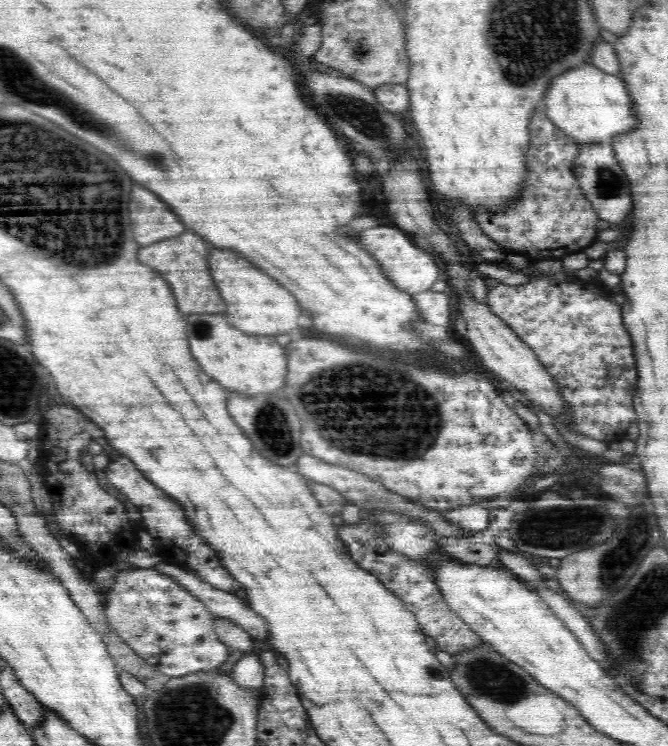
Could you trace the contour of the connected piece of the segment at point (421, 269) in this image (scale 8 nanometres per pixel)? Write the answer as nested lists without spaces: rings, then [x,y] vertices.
[[[378,226],[378,228],[364,230],[358,236],[362,240],[362,246],[378,260],[384,274],[400,290],[415,295],[430,290],[434,286],[434,282],[438,282],[442,278],[440,267],[437,266],[436,259],[432,259],[432,253],[421,244],[414,244],[414,240],[408,234],[404,234],[396,228],[390,228],[390,226]]]

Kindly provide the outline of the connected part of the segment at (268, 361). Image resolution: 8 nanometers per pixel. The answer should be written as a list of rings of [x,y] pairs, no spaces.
[[[208,313],[187,315],[186,332],[194,358],[222,386],[252,396],[272,394],[286,382],[287,355],[272,336],[242,332],[231,324],[228,315],[208,316]]]

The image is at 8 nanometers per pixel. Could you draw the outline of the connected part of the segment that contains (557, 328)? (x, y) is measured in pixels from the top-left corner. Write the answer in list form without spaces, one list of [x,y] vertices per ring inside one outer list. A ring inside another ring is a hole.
[[[547,274],[538,275],[537,277],[532,277],[525,284],[510,286],[499,283],[494,288],[487,289],[487,299],[488,304],[492,312],[496,313],[502,317],[511,329],[516,333],[522,341],[524,341],[532,350],[540,361],[541,366],[544,366],[545,370],[548,371],[549,376],[551,376],[553,382],[556,382],[557,386],[560,387],[560,396],[563,400],[563,408],[565,411],[565,418],[567,418],[567,426],[572,427],[572,430],[578,432],[579,434],[585,434],[594,440],[601,440],[605,443],[611,443],[616,440],[622,440],[628,426],[637,420],[637,414],[635,413],[633,402],[634,390],[637,384],[637,370],[636,370],[636,357],[634,357],[632,350],[632,339],[629,337],[628,330],[622,322],[621,306],[614,303],[612,299],[612,294],[610,292],[604,292],[603,286],[582,286],[582,284],[575,284],[572,282],[571,278],[566,278],[560,274]]]

